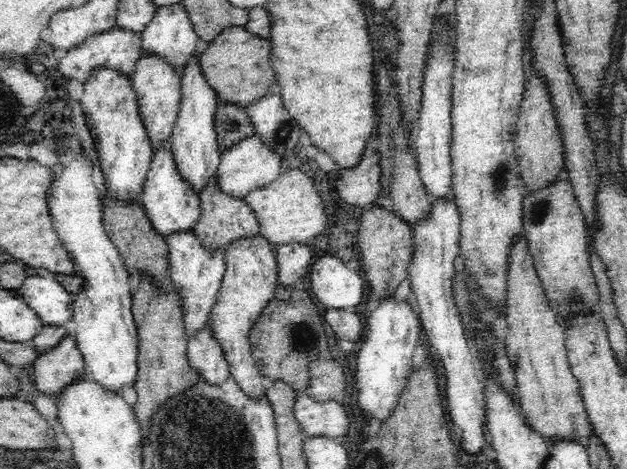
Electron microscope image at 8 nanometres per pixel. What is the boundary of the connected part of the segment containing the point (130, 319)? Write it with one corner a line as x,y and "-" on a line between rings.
61,141
61,145
65,149
59,149
58,151
59,166
56,168
57,175
55,183
53,183
49,195
47,195
47,200
50,201
51,217
54,221
55,230
57,230
63,246
75,262
76,274
83,278
83,289
76,294
73,303
74,313
71,332
65,339
61,339
51,351
41,354
34,361
33,378
38,390
49,397
59,397
69,385
79,383
84,378
108,392
121,395
125,389
134,388
139,371
139,332
132,311
133,294
131,294
131,285
128,282
131,273
127,271
116,245
104,230
99,189
95,186
95,182
91,180
93,173
91,158
74,141
68,143
67,141

